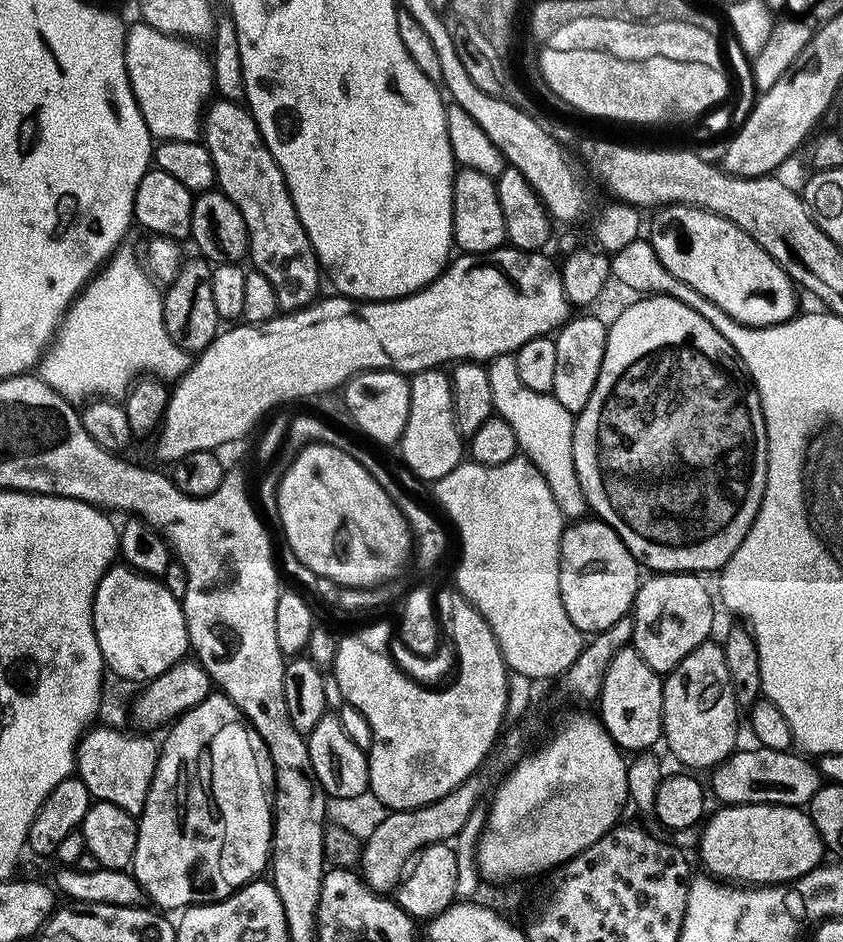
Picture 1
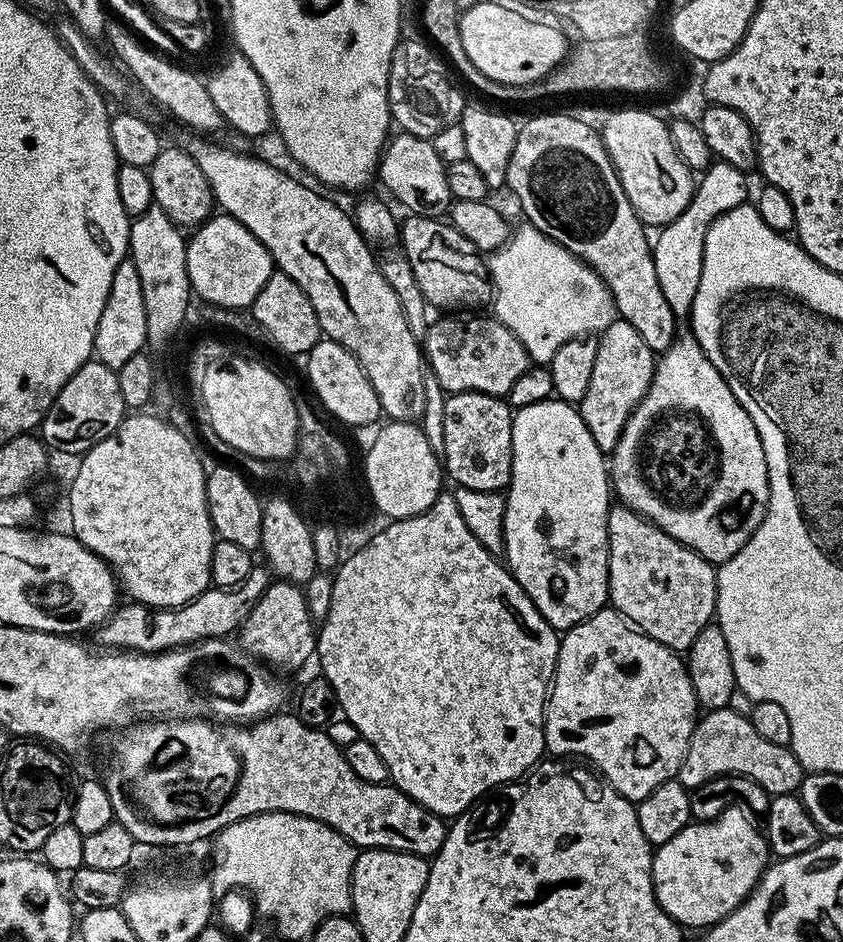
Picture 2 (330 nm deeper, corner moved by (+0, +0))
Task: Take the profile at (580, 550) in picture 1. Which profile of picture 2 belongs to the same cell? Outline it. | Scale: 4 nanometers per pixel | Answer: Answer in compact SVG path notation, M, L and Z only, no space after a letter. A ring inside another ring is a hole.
M549 398L515 409L512 428L512 478L506 487L502 556L508 571L548 625L567 630L601 612L609 603L610 468L605 453L600 451L594 438L590 438L590 430L579 411L565 400Z

